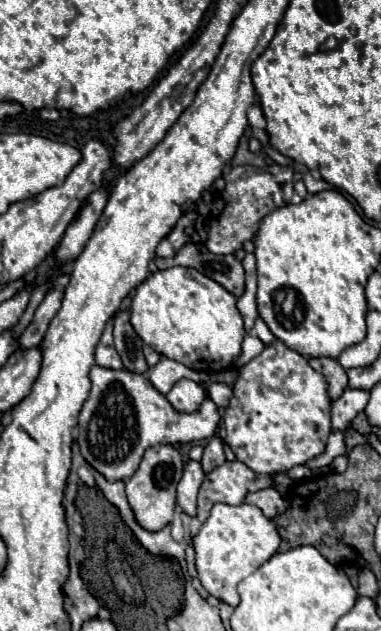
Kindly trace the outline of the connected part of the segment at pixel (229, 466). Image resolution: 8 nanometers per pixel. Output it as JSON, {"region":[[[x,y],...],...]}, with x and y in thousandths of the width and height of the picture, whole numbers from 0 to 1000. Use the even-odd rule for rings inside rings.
{"region":[[[627,729],[591,732],[538,754],[522,773],[517,821],[538,827],[559,799],[638,799],[648,780],[690,777],[701,770],[717,770],[701,751],[675,751]]]}

